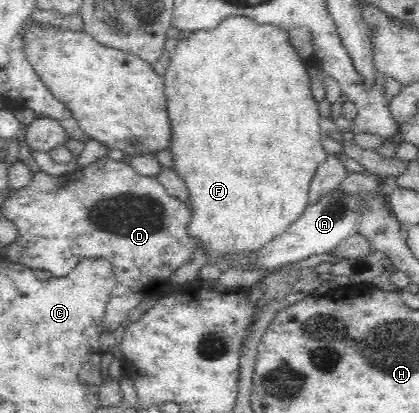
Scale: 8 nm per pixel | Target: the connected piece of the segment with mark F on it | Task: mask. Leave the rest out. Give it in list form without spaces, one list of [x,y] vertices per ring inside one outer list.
[[[250,16],[225,17],[216,28],[194,31],[185,39],[178,40],[178,46],[170,54],[170,61],[163,74],[165,100],[167,103],[167,113],[171,121],[171,146],[170,154],[173,158],[173,170],[185,180],[186,188],[190,191],[191,216],[192,220],[188,224],[188,233],[195,237],[197,244],[203,246],[208,256],[210,264],[218,264],[220,267],[232,267],[241,270],[237,266],[227,266],[219,262],[219,258],[228,252],[237,253],[256,252],[273,237],[280,236],[295,220],[298,220],[304,209],[309,205],[310,182],[319,164],[324,162],[329,152],[326,152],[320,144],[318,102],[312,98],[310,86],[308,86],[308,74],[306,74],[306,64],[298,58],[294,46],[288,42],[288,32],[284,32],[287,27],[280,27],[274,24],[260,24],[252,20]]]

